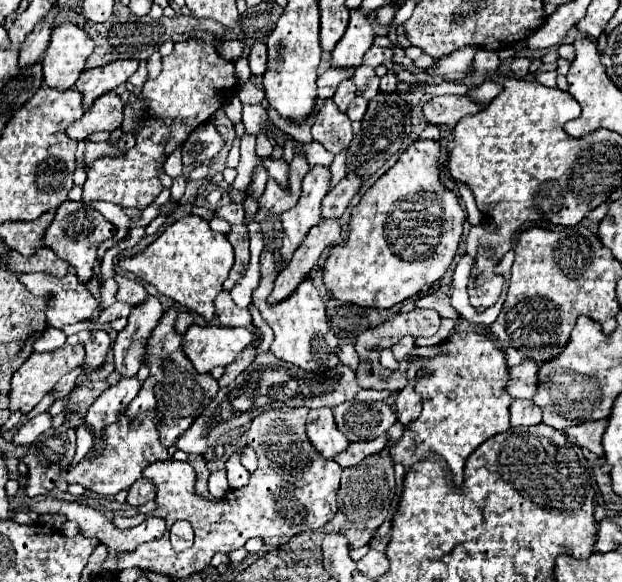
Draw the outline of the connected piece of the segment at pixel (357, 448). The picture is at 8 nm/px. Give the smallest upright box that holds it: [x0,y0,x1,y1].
[335,435,387,467]

